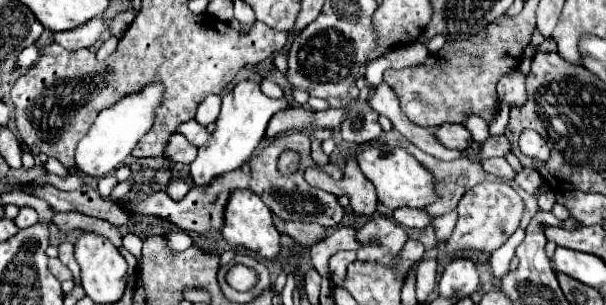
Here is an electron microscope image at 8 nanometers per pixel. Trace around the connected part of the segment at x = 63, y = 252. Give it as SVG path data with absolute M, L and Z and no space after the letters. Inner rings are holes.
M64 242L64 244L60 244L58 248L60 248L58 258L60 258L60 260L64 262L64 266L68 266L70 272L74 274L74 284L80 286L80 268L78 268L78 264L76 264L76 260L74 260L74 246L72 246L70 242Z

